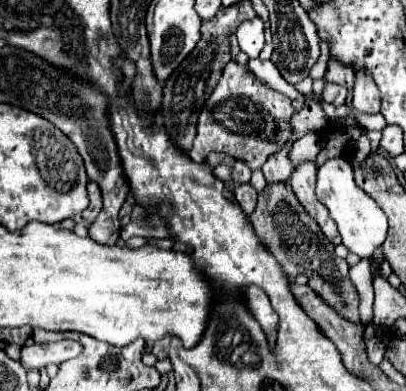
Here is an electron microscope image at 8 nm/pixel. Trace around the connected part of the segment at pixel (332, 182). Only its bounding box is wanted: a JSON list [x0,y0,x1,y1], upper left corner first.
[317,157,387,259]

